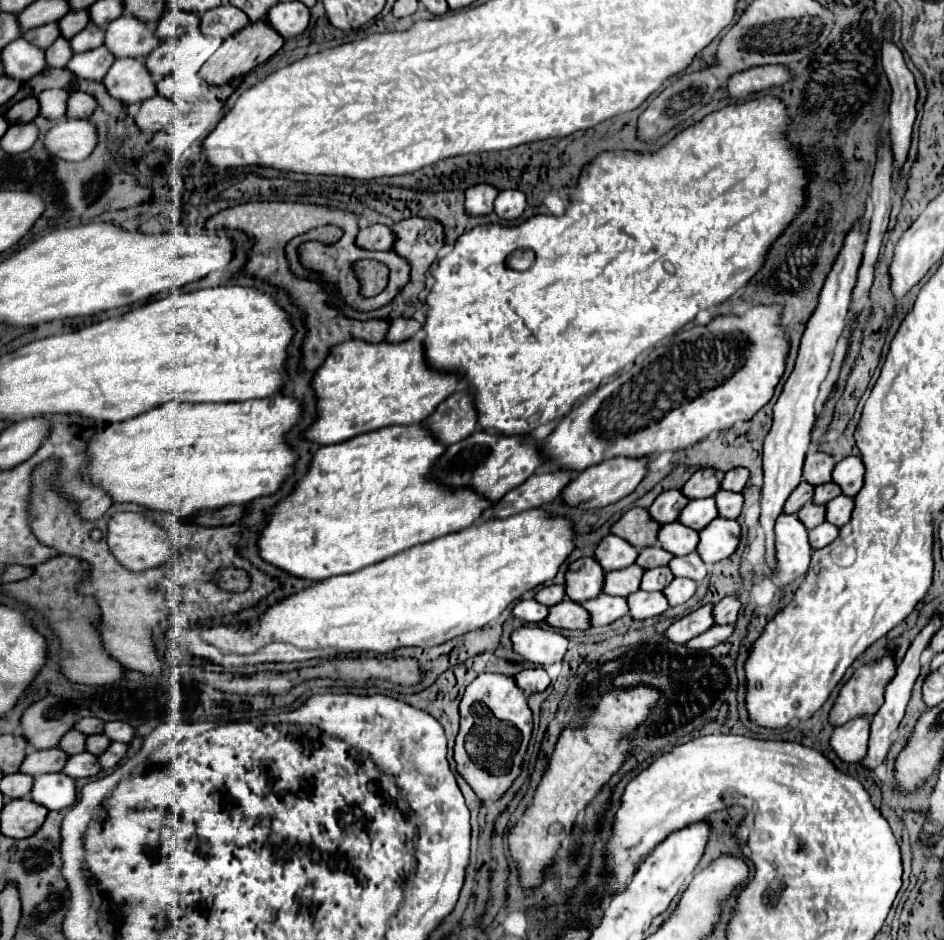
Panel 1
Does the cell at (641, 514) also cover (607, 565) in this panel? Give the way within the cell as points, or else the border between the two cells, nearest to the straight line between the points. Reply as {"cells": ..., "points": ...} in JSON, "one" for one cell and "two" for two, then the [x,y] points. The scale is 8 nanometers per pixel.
{"cells":"two","points":[[610,533],[613,533],[615,536],[619,536],[619,538],[623,538],[624,541],[627,541],[629,542],[629,544],[632,544],[639,551]]}

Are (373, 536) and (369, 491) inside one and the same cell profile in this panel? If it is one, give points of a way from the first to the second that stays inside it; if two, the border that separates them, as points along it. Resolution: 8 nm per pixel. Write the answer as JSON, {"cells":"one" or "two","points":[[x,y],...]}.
{"cells":"one","points":[[363,530],[364,496]]}

